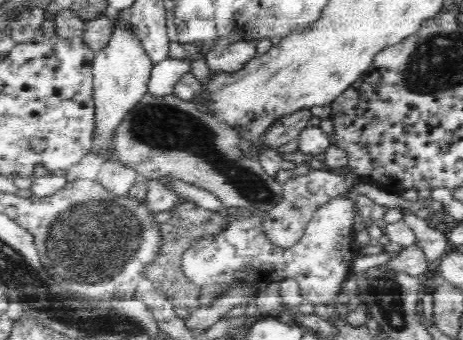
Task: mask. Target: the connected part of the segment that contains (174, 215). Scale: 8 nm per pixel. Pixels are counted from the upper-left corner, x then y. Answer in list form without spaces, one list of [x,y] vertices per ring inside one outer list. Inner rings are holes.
[[[187,200],[179,202],[175,208],[170,210],[170,214],[171,218],[159,226],[159,254],[157,254],[157,258],[149,266],[145,266],[145,276],[174,305],[178,316],[181,319],[186,319],[187,316],[193,314],[195,310],[201,307],[199,303],[201,294],[199,293],[200,288],[196,288],[196,285],[188,281],[184,275],[183,269],[180,266],[180,260],[183,253],[187,252],[187,249],[191,248],[196,241],[212,236],[213,233],[219,233],[223,229],[226,217],[224,214],[211,212],[201,208],[193,201]]]

